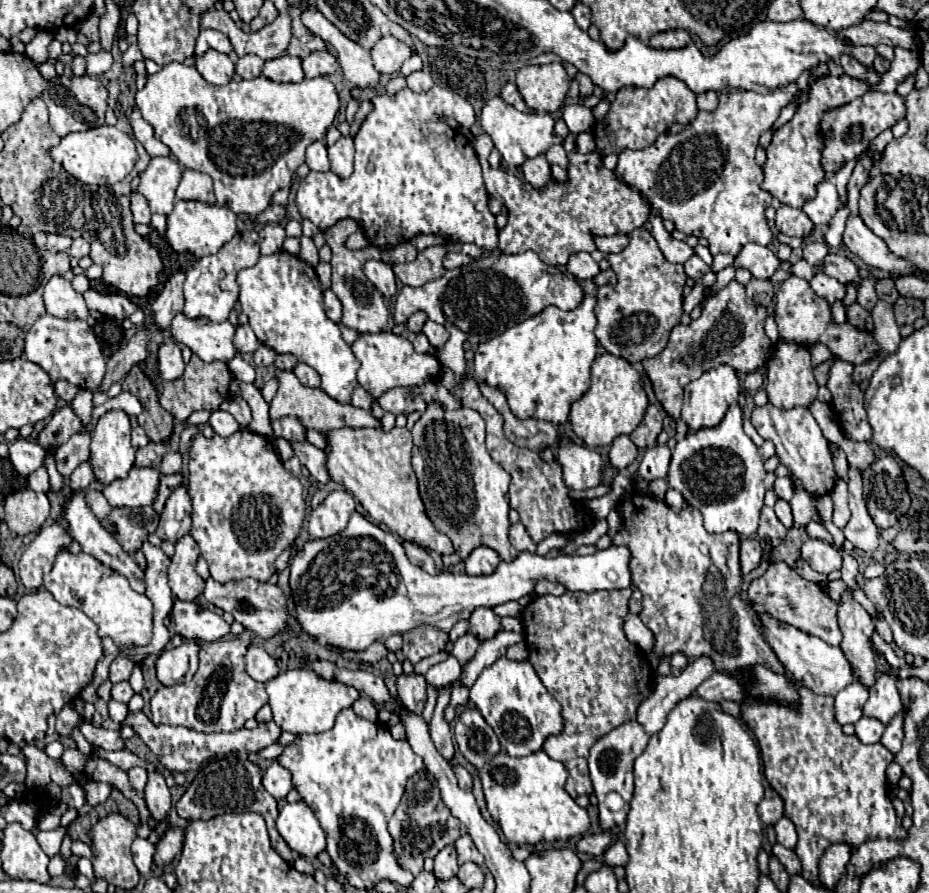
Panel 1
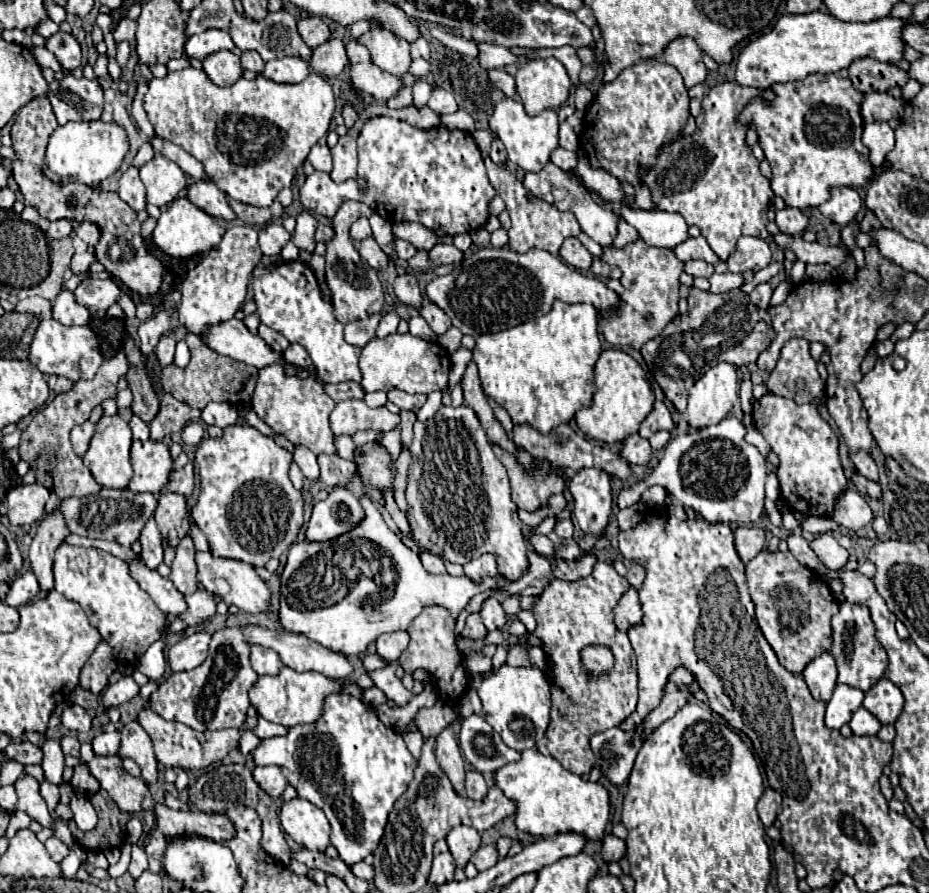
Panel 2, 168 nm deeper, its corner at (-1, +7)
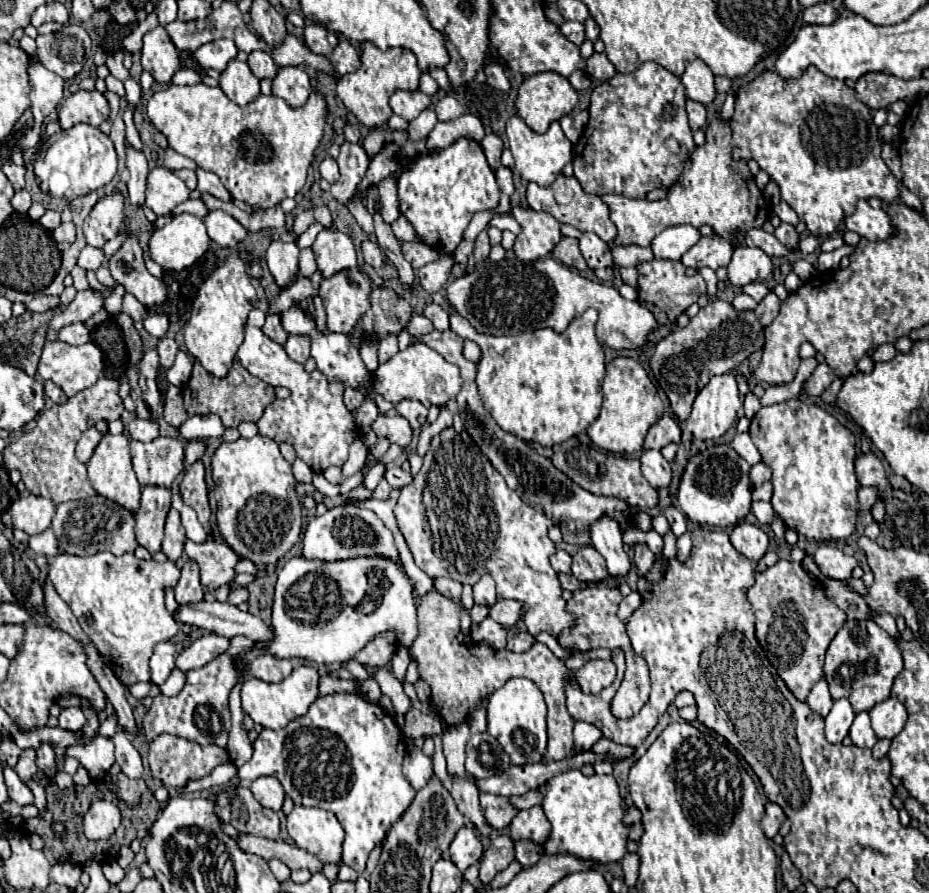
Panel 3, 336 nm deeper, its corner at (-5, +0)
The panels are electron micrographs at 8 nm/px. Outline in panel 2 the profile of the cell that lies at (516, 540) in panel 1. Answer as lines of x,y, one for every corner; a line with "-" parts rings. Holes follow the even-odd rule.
531,535
531,543
537,549
537,553
541,553
545,557
549,557
549,553
553,553
553,549
555,549
553,541
549,537
545,537
545,535

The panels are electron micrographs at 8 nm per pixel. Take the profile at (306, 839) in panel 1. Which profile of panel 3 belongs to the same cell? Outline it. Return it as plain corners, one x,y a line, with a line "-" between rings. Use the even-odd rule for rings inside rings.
295,806
287,816
287,832
299,848
315,854
323,864
341,862
341,842
345,832
333,812

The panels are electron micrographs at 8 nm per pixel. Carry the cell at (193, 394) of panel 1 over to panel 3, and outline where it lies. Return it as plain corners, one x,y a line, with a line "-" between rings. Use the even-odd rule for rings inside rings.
195,360
191,378
183,388
183,400
185,400
185,410
189,416
219,414
223,424
229,428
229,426
237,426
241,422
257,422
261,418
265,406
275,400
275,392
273,392
271,384
249,374
237,360
233,362
233,366
225,378
217,378
217,376
209,374
201,366
201,362

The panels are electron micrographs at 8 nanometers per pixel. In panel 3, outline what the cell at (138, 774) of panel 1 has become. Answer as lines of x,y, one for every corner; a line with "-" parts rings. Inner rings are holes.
117,730
117,734
113,736
113,742
115,742
115,756
117,756
117,764
121,766
121,772
129,778
141,778
141,774
143,774
141,756
133,748
133,744
125,736
125,732

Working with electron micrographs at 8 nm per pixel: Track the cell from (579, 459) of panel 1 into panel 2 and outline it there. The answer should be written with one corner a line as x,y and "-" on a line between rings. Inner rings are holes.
583,469
569,481
569,491
575,499
573,517
583,533
601,537
611,515
613,497
609,475
599,469

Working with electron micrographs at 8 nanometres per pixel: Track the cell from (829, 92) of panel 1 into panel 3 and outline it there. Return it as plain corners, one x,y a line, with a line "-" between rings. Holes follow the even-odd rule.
807,68
801,80
781,80
769,70
761,72
739,90
731,130
735,160
753,158
779,184
781,200
797,212
799,220
803,220
807,230
815,236
833,234
839,222
853,212
859,198
881,198
885,202
899,198
897,180
881,160
879,130
873,124
871,110
855,98
853,88
817,72
817,68

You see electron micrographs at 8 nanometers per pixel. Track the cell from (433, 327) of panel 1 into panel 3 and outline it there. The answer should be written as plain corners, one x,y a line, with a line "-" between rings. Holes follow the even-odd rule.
427,304
423,314
433,322
435,330
439,330
439,332
449,330
449,312
443,310
441,306
437,306
437,304

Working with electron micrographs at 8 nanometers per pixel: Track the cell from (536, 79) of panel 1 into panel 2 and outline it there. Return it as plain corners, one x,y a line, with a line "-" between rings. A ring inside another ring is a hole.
553,57
527,61
517,71
515,85
529,115
537,115
545,109
559,109
565,105
571,91
571,79
565,67

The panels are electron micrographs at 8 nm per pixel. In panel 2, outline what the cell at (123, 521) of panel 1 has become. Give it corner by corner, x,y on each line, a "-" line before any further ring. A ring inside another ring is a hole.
101,489
101,493
93,497
67,497
61,501
61,513
65,513
65,521
69,521
69,531
79,537
89,539
105,539
117,541
119,545
129,547
139,539
139,533
147,519
155,513
157,499
151,493
133,493
119,489

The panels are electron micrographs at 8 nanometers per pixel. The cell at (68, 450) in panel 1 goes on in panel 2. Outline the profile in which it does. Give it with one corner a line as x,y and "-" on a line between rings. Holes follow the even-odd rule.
85,421
83,425
77,425
73,431
71,431
71,443
73,443
73,451
83,457
85,451
89,449
89,441
95,433
95,425
91,421

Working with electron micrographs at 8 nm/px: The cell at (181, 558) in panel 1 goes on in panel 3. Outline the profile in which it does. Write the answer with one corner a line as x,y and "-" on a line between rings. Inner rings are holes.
187,560
181,568
181,578
175,586
175,600
179,604
191,604
203,600
203,586
199,582
199,566
195,560

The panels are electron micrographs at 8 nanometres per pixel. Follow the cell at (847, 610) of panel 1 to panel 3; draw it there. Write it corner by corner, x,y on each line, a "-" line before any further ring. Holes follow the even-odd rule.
873,620
857,624
845,622
829,644
825,656
825,678
829,680
833,700
847,698
855,712
869,710
873,708
873,704
887,700
891,696
893,680
901,672
901,668
903,660
897,642
877,624
873,624

